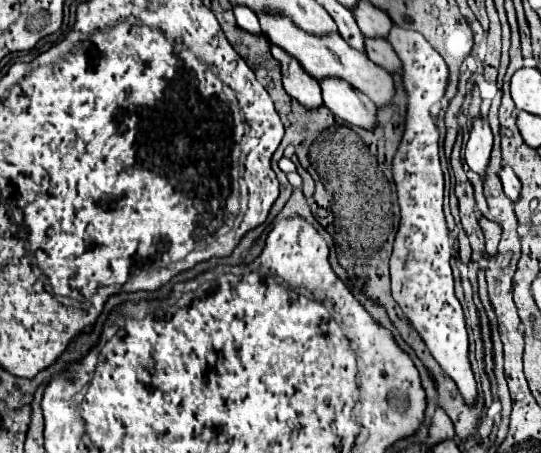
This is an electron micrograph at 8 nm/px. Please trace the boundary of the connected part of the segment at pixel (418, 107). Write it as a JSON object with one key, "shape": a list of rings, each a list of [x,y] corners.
{"shape":[[[394,26],[388,42],[404,64],[404,86],[408,90],[408,120],[402,144],[394,156],[392,172],[400,202],[400,228],[390,258],[392,296],[420,334],[440,368],[456,382],[464,402],[472,408],[478,400],[478,388],[468,358],[468,328],[462,304],[454,294],[454,276],[450,268],[452,246],[442,214],[444,176],[440,168],[439,132],[431,108],[444,98],[450,84],[450,68],[430,42],[416,30]]]}

